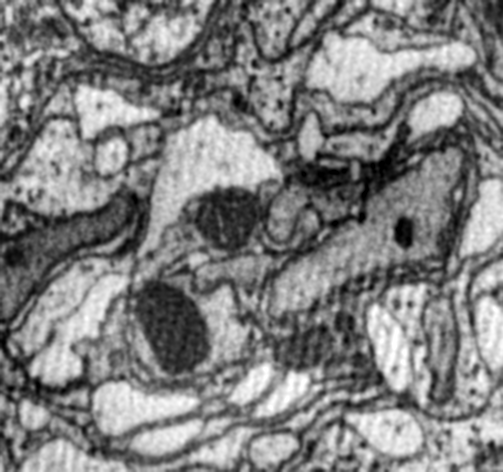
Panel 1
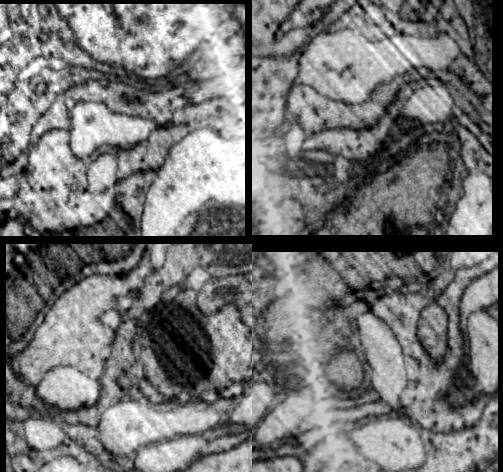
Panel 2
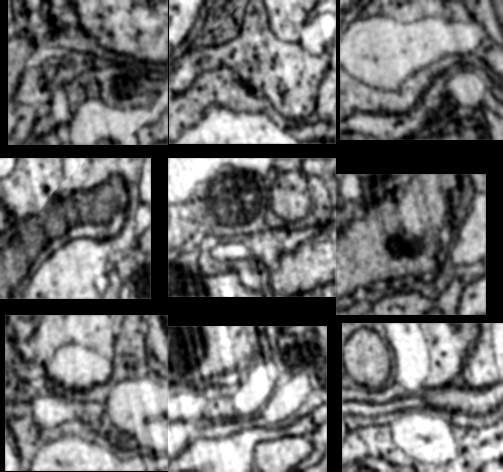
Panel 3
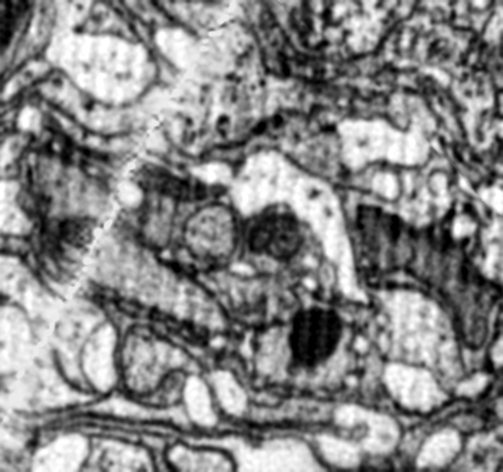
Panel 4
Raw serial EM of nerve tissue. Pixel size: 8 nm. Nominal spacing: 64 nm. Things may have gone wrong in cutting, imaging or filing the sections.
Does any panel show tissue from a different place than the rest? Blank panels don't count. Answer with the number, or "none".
none

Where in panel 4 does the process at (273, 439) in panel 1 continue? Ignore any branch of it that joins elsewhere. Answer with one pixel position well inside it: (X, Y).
(210, 467)

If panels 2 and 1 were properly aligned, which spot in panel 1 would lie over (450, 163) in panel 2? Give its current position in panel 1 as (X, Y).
(464, 172)

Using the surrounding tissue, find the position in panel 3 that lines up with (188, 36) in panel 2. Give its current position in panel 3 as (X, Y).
(180, 23)

